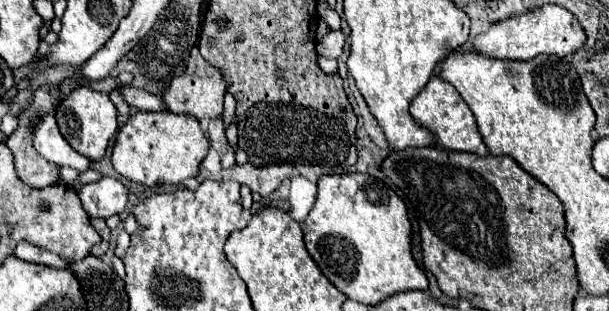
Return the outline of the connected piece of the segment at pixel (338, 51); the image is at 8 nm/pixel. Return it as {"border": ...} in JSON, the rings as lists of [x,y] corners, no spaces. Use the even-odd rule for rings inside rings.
{"border":[[[330,31],[322,43],[318,45],[318,51],[324,55],[324,57],[332,57],[332,59],[338,59],[342,55],[342,49],[344,49],[344,43],[346,43],[346,37],[342,31]]]}

